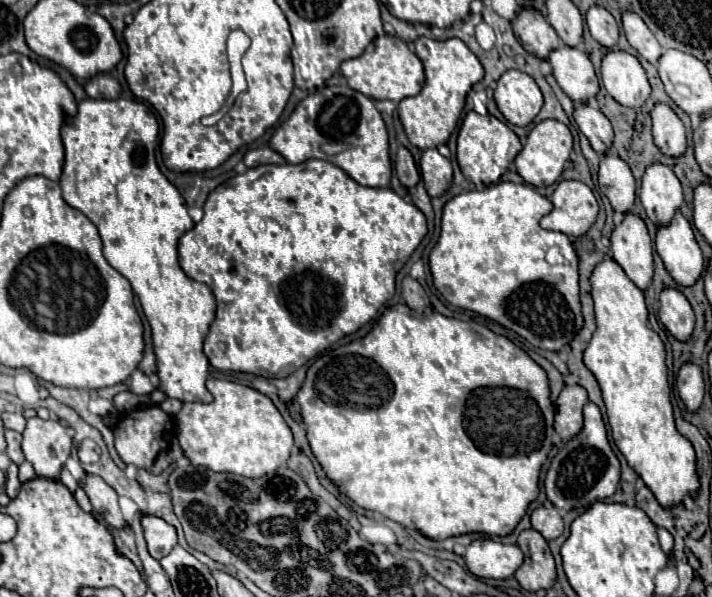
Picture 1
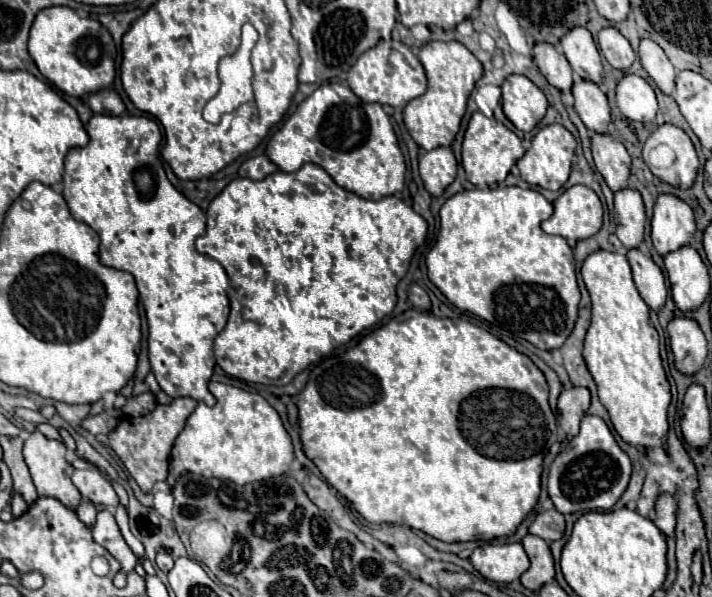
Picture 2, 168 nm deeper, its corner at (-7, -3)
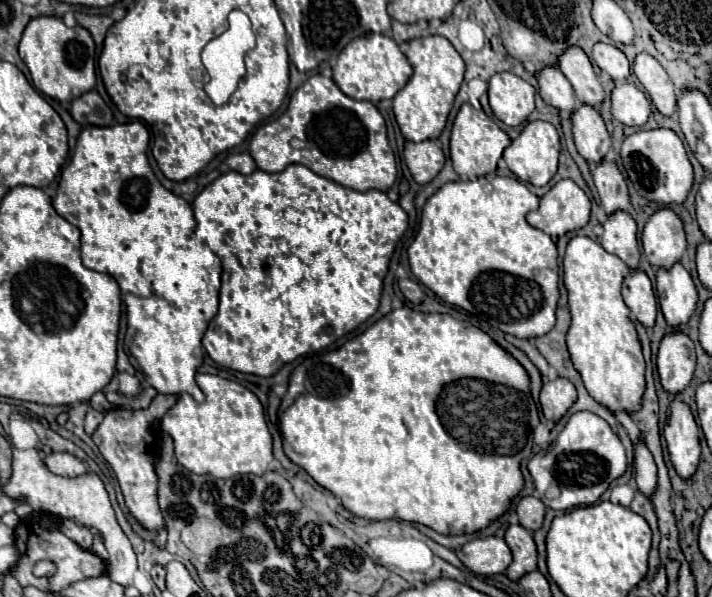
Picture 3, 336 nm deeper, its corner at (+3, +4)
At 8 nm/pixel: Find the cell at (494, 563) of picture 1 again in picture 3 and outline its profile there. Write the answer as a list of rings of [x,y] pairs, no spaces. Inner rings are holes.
[[[496,536],[476,538],[476,540],[466,542],[462,548],[456,550],[456,556],[468,570],[482,576],[502,574],[512,562],[508,544],[504,544],[504,540]]]

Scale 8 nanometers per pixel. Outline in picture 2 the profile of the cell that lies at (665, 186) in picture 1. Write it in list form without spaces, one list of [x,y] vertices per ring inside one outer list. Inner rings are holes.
[[[672,193],[658,195],[652,217],[652,243],[660,255],[666,255],[690,243],[694,229],[694,213],[688,203]]]

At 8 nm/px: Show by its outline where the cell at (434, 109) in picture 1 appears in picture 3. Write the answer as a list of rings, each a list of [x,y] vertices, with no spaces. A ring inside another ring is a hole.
[[[426,36],[410,40],[406,58],[414,72],[408,84],[392,100],[396,122],[406,140],[420,142],[438,138],[446,126],[454,96],[458,94],[460,84],[464,80],[464,60],[444,36]]]

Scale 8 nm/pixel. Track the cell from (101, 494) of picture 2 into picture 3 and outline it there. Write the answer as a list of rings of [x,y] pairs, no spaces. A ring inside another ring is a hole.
[[[50,452],[50,454],[46,454],[42,458],[42,462],[50,472],[54,472],[58,476],[74,478],[74,476],[80,476],[80,474],[88,472],[88,468],[86,468],[86,464],[82,460],[78,460],[78,458],[70,456],[70,454],[64,454],[64,452]]]

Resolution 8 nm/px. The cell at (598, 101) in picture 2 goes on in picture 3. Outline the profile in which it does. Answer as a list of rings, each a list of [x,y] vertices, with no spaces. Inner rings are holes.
[[[580,106],[572,114],[572,130],[574,130],[574,144],[578,154],[594,168],[602,164],[604,156],[610,150],[610,134],[604,126],[604,120],[598,110]]]

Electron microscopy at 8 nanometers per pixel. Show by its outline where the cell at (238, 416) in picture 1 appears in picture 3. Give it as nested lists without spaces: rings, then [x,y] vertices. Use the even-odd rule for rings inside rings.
[[[196,374],[196,384],[204,392],[204,402],[196,402],[186,392],[178,394],[176,404],[164,414],[162,430],[174,440],[174,456],[178,464],[194,474],[212,474],[216,478],[232,478],[236,474],[262,476],[272,458],[272,436],[264,420],[260,400],[242,384],[214,376]]]

